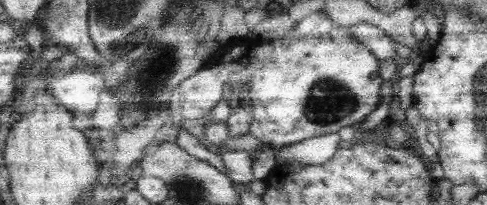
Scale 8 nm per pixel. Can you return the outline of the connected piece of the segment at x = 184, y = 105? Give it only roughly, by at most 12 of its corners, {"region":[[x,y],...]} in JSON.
{"region":[[347,28],[259,44],[179,86],[181,116],[255,100],[251,136],[285,148],[353,126],[379,62]]}

